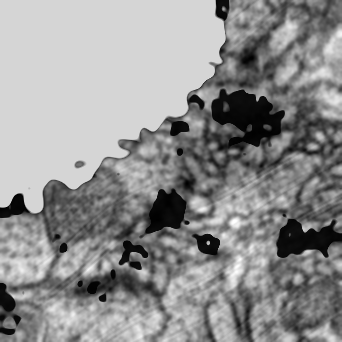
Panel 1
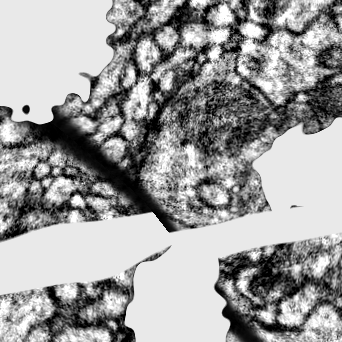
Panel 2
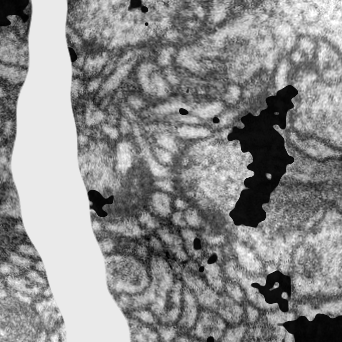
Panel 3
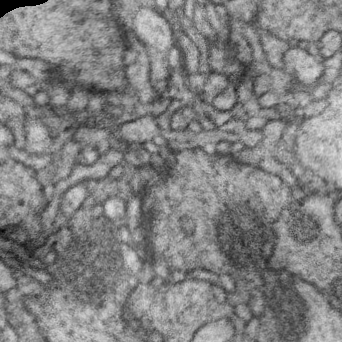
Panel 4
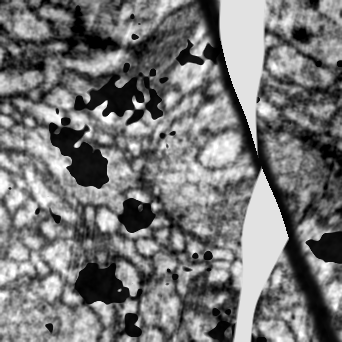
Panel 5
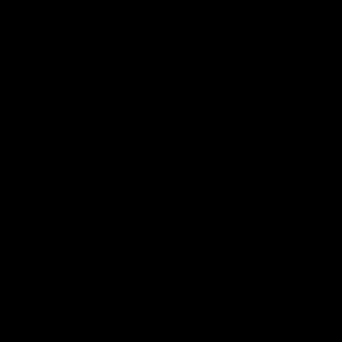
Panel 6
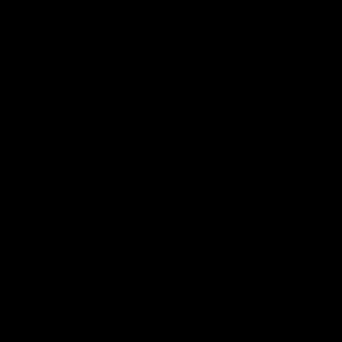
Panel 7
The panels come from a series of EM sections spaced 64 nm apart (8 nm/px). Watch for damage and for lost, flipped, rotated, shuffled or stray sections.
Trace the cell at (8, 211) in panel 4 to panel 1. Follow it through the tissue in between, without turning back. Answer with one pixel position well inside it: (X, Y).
(237, 19)

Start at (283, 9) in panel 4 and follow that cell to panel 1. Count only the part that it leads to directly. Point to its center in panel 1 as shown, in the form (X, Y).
(271, 339)

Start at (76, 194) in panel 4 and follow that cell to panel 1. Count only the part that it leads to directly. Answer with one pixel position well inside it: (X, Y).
(193, 125)

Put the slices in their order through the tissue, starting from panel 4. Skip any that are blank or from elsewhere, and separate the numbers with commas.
4, 3, 2, 5, 1

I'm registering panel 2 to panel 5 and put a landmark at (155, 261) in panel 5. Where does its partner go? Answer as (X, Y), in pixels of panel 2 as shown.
(121, 74)

